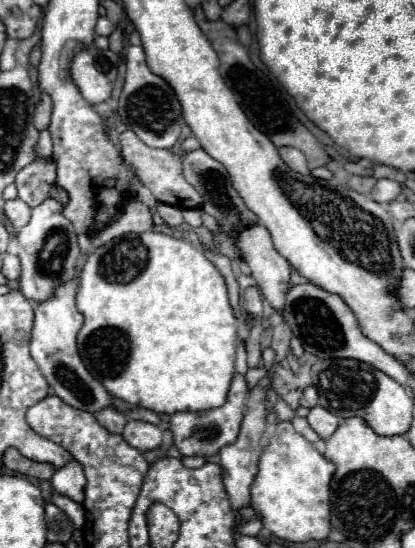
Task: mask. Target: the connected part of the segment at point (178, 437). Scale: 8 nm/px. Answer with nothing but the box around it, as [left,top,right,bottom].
[169,376,247,456]

